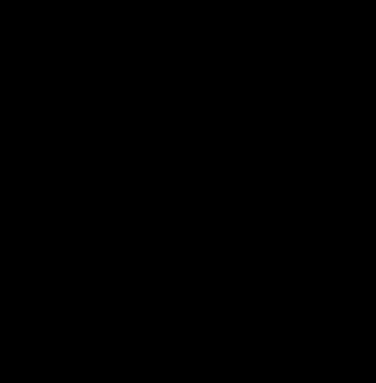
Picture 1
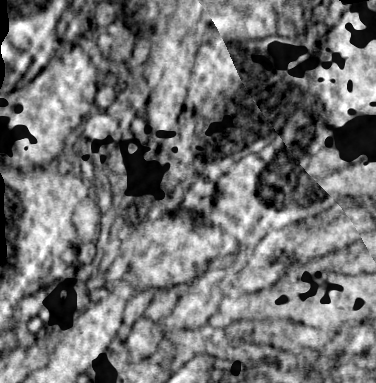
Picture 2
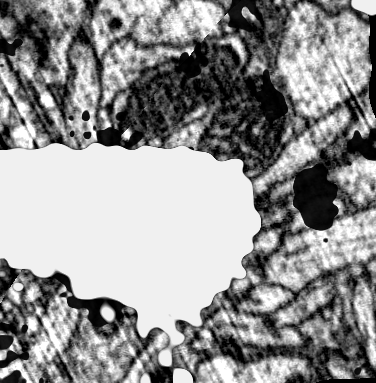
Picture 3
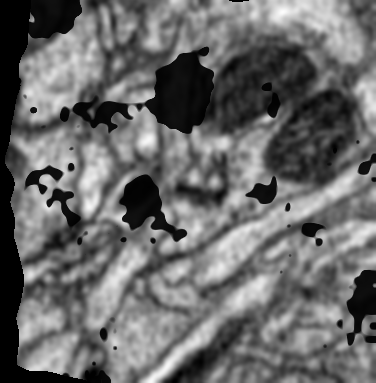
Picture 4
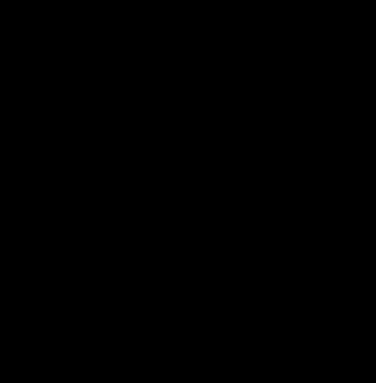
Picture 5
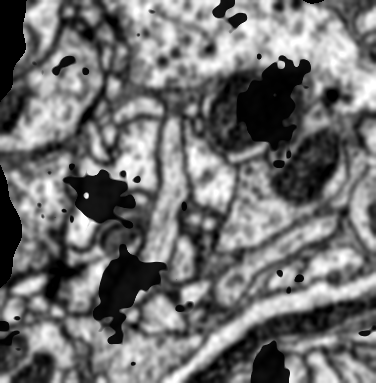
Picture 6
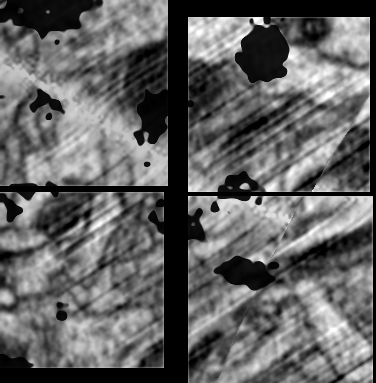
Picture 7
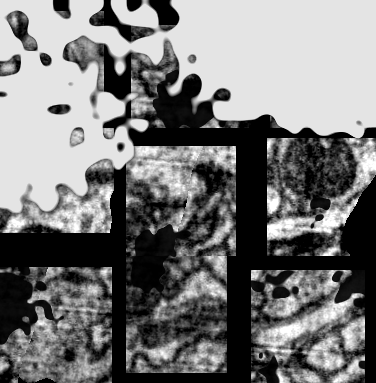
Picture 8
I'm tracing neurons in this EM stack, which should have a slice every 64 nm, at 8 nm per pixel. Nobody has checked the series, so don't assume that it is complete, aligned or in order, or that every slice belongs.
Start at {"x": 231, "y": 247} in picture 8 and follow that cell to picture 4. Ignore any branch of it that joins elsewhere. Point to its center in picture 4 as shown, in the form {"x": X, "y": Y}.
{"x": 177, "y": 271}

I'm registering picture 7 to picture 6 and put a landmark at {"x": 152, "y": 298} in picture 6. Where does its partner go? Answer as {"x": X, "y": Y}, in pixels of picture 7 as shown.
{"x": 101, "y": 277}

